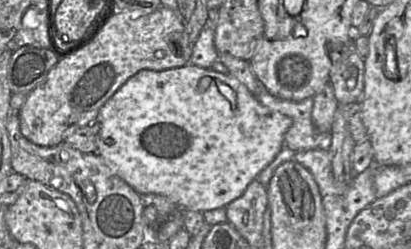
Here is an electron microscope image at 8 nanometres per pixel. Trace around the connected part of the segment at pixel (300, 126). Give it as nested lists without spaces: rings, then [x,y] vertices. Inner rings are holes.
[[[258,85],[257,98],[271,110],[288,116],[292,125],[285,134],[285,147],[293,152],[330,147],[330,135],[320,133],[312,122],[313,97],[301,101],[291,101],[270,94]]]

